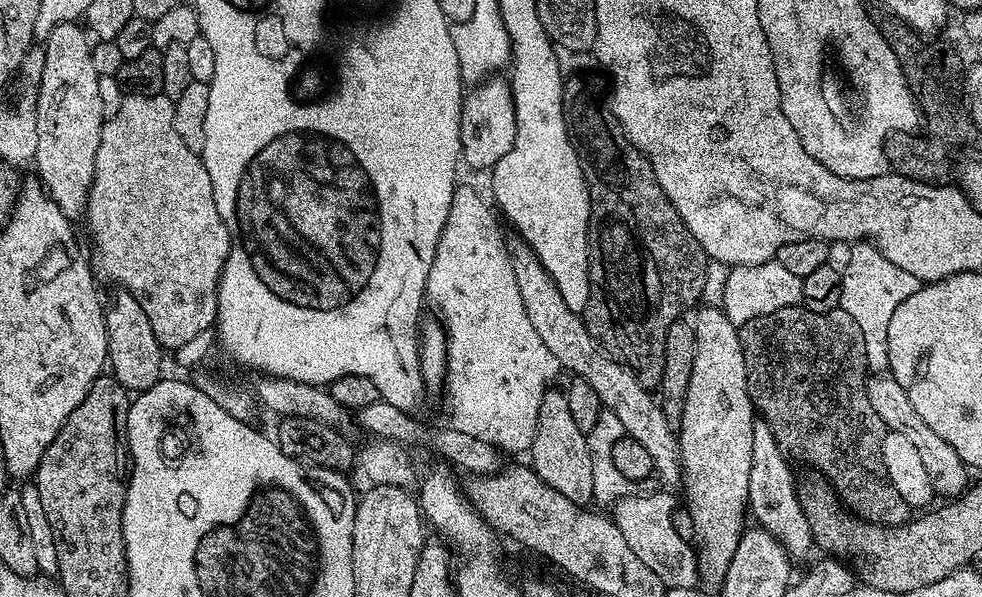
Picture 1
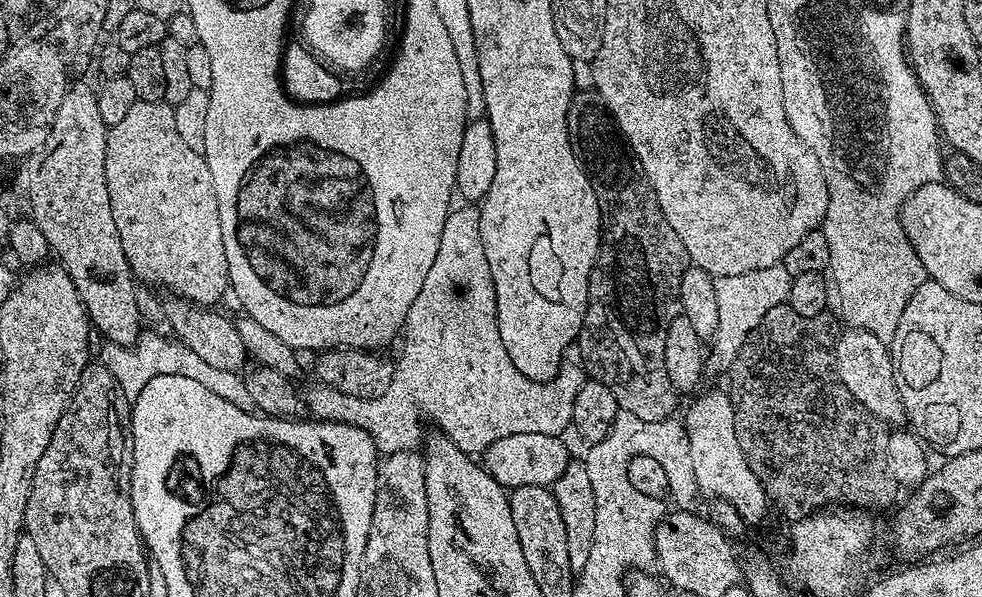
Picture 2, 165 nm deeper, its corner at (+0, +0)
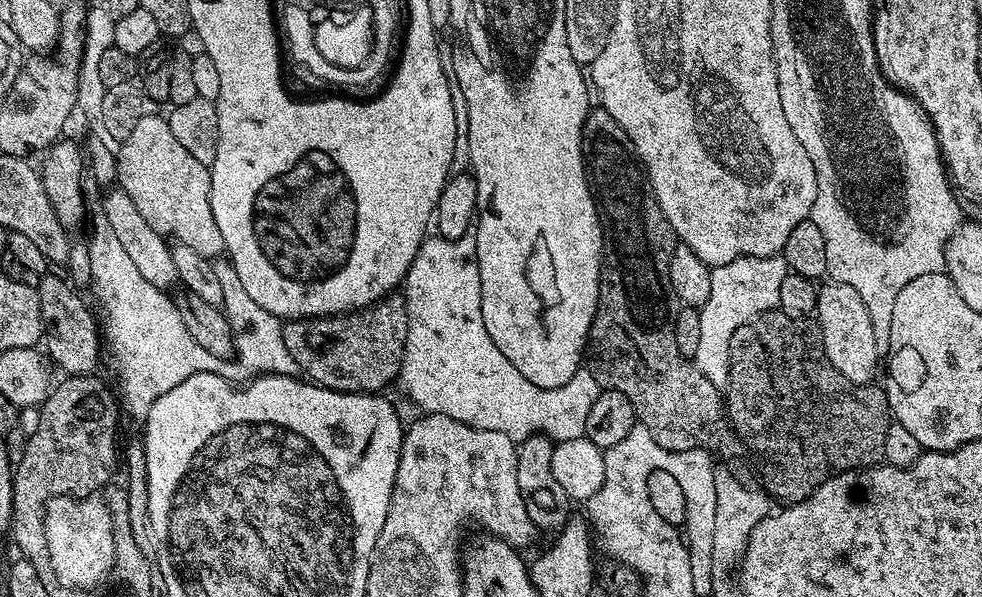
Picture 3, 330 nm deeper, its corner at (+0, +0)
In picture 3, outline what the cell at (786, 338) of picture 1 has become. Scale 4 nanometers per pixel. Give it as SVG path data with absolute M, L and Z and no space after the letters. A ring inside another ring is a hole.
M779 310L762 313L760 316L754 317L752 321L746 322L745 325L739 326L738 330L734 331L733 338L730 339L729 348L726 416L730 421L732 431L736 433L741 445L747 451L749 448L756 455L757 462L760 463L760 472L764 475L765 480L765 484L762 484L764 492L773 501L778 502L778 500L781 500L779 503L784 506L802 502L810 494L814 494L814 490L818 490L818 486L822 486L822 482L826 482L831 476L837 476L843 472L855 472L857 468L877 467L884 460L886 430L894 423L894 417L888 408L888 393L884 391L883 387L877 386L872 382L865 385L855 384L849 378L843 377L831 365L823 346L823 334L820 332L820 327L815 319L799 320L798 318L790 318L789 315Z

